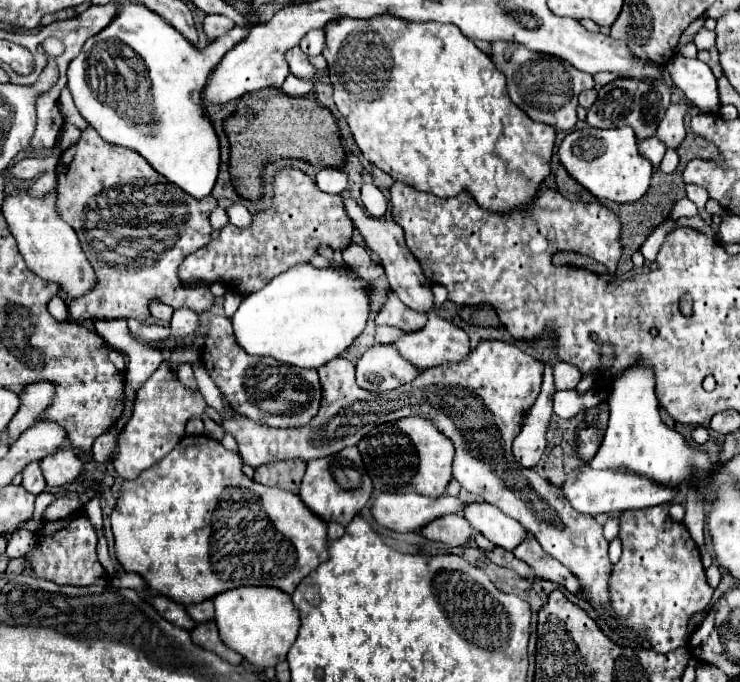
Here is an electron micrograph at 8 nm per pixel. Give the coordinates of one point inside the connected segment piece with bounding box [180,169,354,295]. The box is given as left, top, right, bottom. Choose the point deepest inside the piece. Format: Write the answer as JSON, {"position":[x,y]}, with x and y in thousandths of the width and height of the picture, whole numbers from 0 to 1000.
{"position":[408,318]}

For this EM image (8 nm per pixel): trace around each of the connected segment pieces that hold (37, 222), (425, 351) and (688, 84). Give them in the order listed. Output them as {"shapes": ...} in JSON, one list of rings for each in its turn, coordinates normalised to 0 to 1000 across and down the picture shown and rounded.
{"shapes":[[[[27,280],[19,286],[11,286],[3,298],[3,312],[11,324],[11,333],[19,345],[19,350],[24,353],[24,365],[35,383],[35,389],[59,412],[76,415],[86,430],[92,430],[95,438],[103,438],[108,433],[122,430],[132,409],[127,403],[127,394],[122,389],[122,383],[116,380],[105,345],[100,342],[100,336],[84,324],[76,315],[76,280],[68,280],[62,289],[57,292],[46,292],[38,286],[38,280]]],[[[584,459],[578,462],[578,474],[570,485],[543,491],[532,506],[570,544],[597,532],[624,529],[638,515],[635,497],[622,479]]],[[[916,78],[903,89],[900,101],[905,104],[911,125],[941,157],[946,157],[949,163],[970,163],[973,160],[968,113],[962,110],[962,104],[954,92],[946,92],[943,87],[922,84]]]]}

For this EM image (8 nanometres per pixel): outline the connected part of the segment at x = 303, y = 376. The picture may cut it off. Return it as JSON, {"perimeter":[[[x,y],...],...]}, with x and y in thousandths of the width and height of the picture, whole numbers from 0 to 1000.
{"perimeter":[[[289,465],[284,471],[281,497],[273,512],[273,535],[311,597],[341,617],[365,626],[403,626],[416,620],[432,597],[435,567],[427,544],[384,535],[368,523],[335,521],[319,503],[314,471],[308,465]]]}

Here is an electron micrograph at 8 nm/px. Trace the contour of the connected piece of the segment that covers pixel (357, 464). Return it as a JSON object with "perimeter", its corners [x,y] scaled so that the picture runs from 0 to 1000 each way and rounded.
{"perimeter":[[[468,655],[454,667],[416,676],[414,696],[405,714],[405,732],[441,767],[454,764],[459,770],[470,770],[478,761],[478,755],[484,755],[495,743],[500,726],[503,726],[503,705],[492,691],[484,655]]]}

